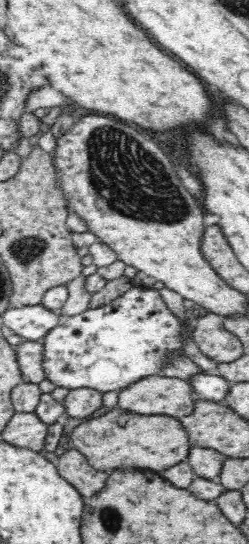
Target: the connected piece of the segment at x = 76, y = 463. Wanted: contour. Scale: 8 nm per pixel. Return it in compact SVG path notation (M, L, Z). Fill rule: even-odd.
M79 450L66 451L56 458L55 465L60 476L76 487L85 501L104 488L106 474L98 472Z

